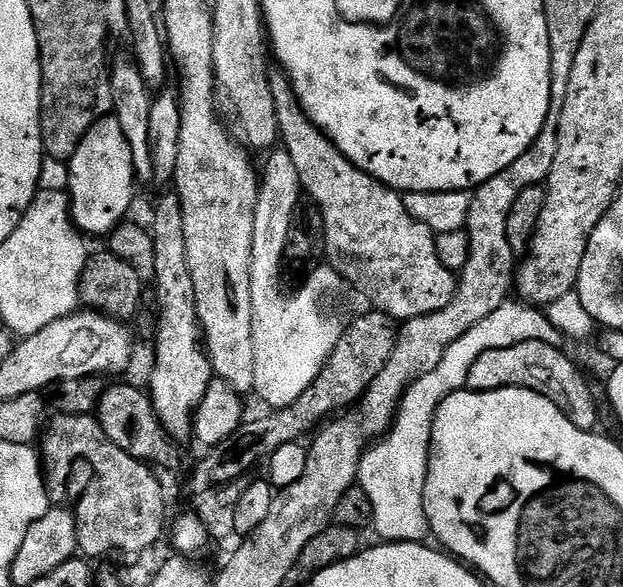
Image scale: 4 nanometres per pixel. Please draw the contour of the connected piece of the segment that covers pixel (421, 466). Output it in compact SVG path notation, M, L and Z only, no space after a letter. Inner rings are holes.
M522 301L505 302L501 309L497 309L497 313L489 313L485 321L469 329L465 337L453 341L453 345L445 349L445 357L441 365L433 369L433 373L425 373L425 377L408 387L399 403L399 410L395 413L391 430L378 441L372 442L364 450L363 459L359 462L357 483L367 494L369 501L373 501L371 521L373 531L380 535L380 540L392 543L423 543L431 535L423 498L437 409L441 401L445 401L445 397L466 388L469 369L473 369L473 361L477 361L481 353L489 353L489 349L509 349L525 341L541 341L545 345L562 348L565 337L540 308Z

